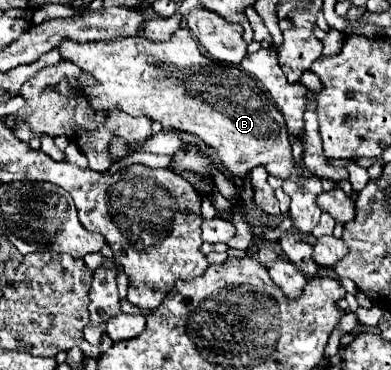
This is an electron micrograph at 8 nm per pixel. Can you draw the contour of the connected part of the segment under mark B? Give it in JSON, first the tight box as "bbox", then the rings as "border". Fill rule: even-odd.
{"bbox":[43,30,295,178],"border":[[[177,30],[167,42],[151,42],[145,36],[135,36],[113,42],[79,44],[65,38],[59,46],[59,54],[61,60],[69,60],[91,74],[97,86],[73,88],[61,80],[57,86],[45,88],[43,94],[55,92],[67,100],[85,98],[91,108],[147,116],[163,124],[167,132],[193,134],[217,150],[221,168],[231,176],[247,176],[255,166],[265,166],[273,176],[293,178],[295,160],[291,156],[291,140],[283,114],[249,74],[203,56],[189,30]],[[207,92],[211,98],[207,98]]]}

